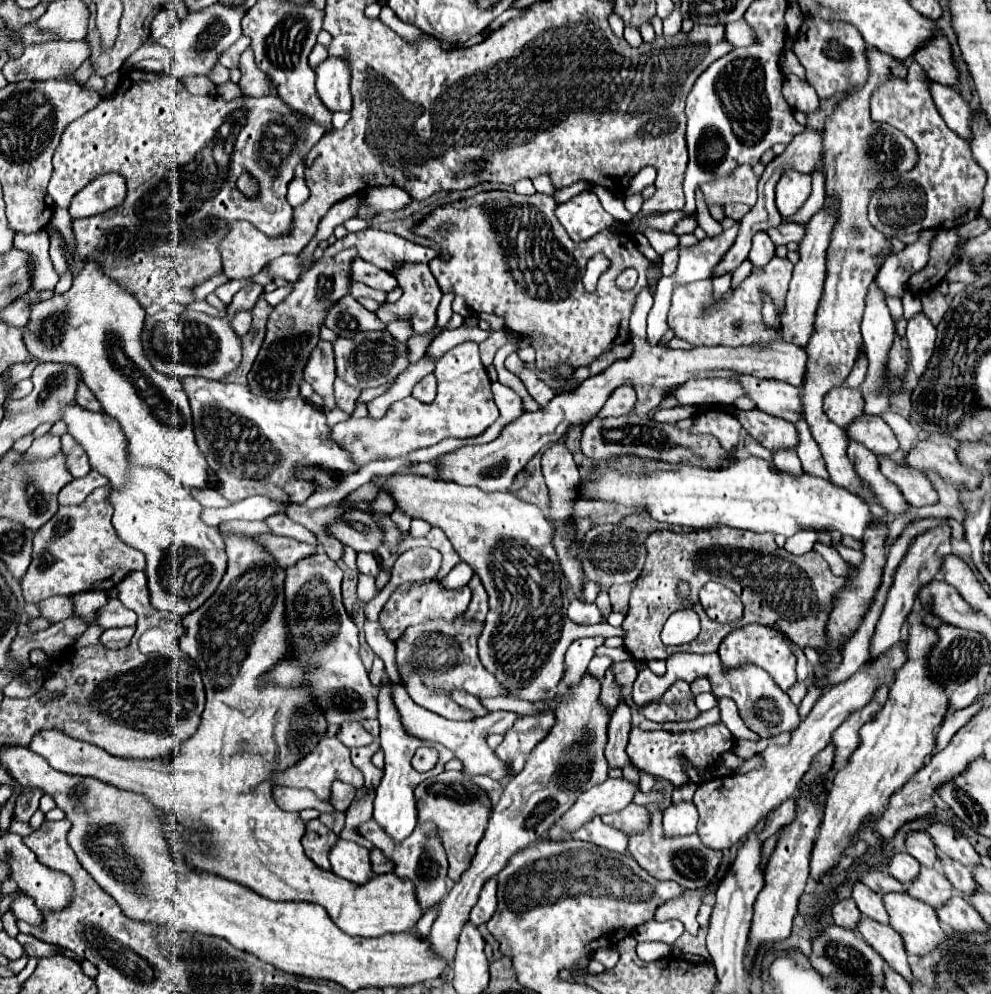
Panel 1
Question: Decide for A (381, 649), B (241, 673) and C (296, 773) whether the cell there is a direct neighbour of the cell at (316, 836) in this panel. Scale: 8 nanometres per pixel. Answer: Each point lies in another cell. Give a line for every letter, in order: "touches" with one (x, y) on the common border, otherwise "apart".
A: apart
B: touches (307, 855)
C: apart

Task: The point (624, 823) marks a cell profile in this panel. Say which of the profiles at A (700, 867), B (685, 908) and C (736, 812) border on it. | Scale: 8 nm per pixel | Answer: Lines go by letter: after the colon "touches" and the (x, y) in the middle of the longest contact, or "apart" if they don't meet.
A: touches (647, 826)
B: apart
C: apart

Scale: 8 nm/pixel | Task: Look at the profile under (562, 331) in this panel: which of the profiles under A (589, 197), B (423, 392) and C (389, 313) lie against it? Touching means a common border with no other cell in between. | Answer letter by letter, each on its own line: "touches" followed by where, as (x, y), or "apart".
A: touches (571, 237)
B: apart
C: touches (435, 279)

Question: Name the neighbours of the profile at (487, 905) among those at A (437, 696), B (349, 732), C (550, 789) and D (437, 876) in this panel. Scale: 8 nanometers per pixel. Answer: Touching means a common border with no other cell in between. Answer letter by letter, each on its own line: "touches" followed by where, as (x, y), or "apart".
A: apart
B: apart
C: touches (478, 896)
D: apart

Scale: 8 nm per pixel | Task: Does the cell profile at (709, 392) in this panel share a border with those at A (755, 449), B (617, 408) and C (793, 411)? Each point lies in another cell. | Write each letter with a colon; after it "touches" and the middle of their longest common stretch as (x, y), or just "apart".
A: apart
B: apart
C: touches (740, 385)

